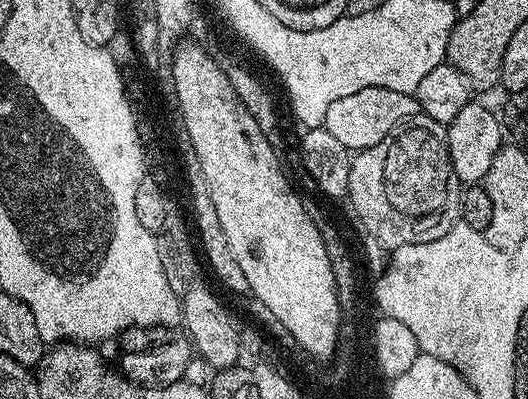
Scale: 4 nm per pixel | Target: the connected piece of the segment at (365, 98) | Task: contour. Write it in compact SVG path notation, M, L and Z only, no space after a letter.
M365 87L362 91L337 99L328 107L324 128L332 131L332 136L340 139L346 149L361 151L376 147L384 135L391 133L403 121L419 116L419 113L417 96L385 90L384 87Z

